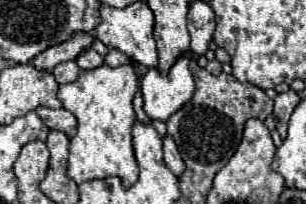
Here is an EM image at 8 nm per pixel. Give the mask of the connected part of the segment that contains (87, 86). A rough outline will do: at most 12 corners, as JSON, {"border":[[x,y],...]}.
{"border":[[131,63],[81,71],[57,97],[77,117],[75,183],[139,177]]}

